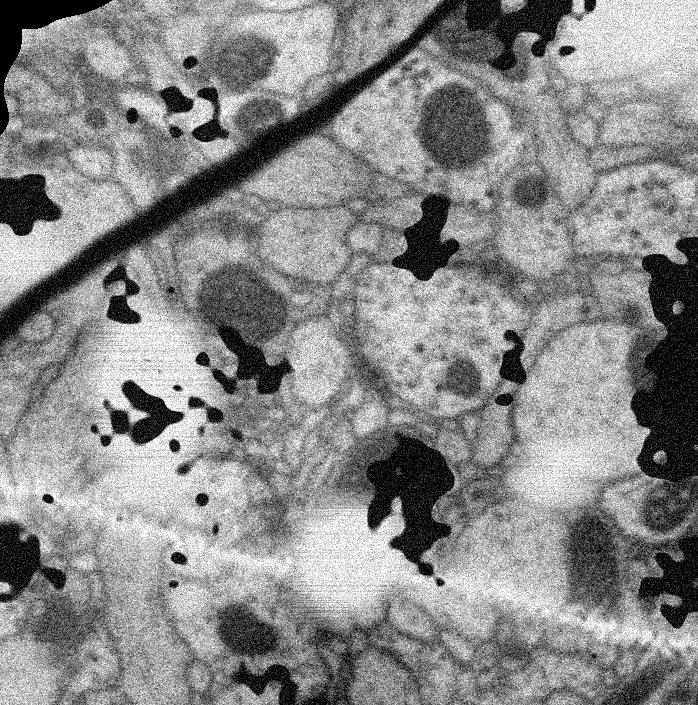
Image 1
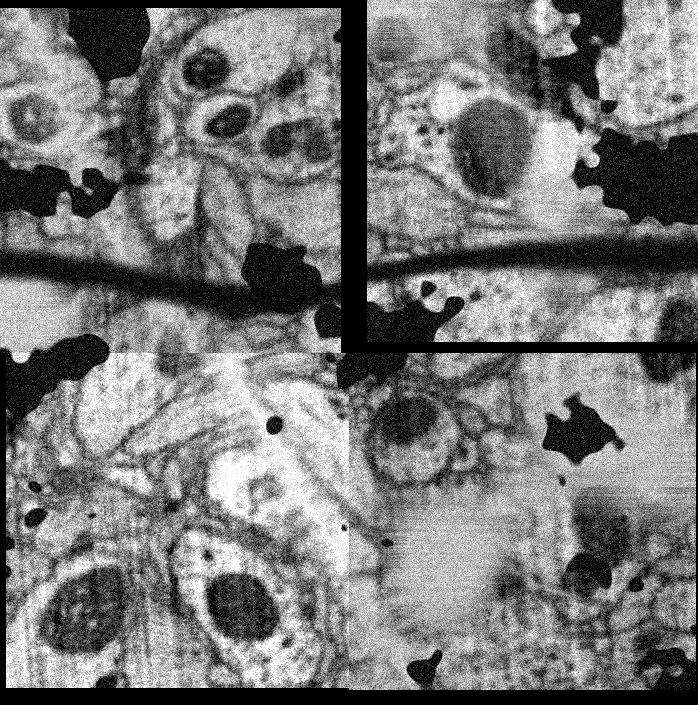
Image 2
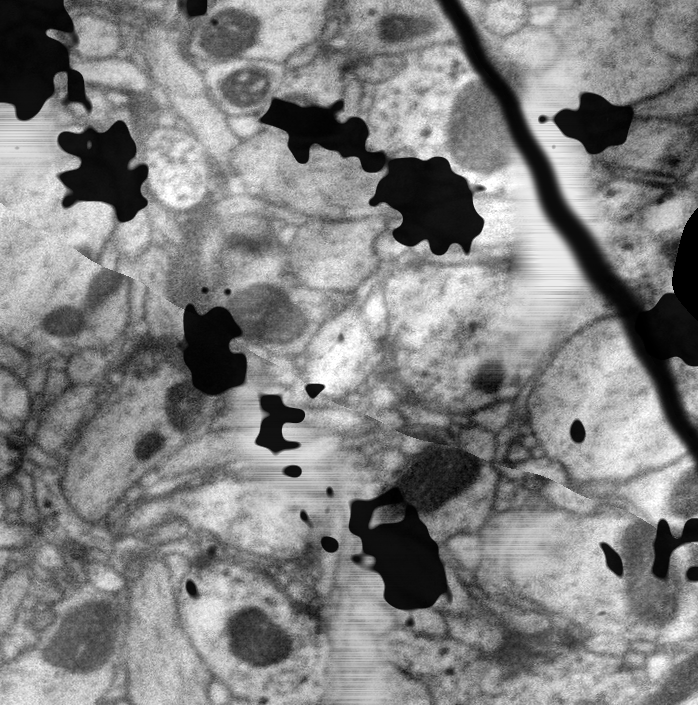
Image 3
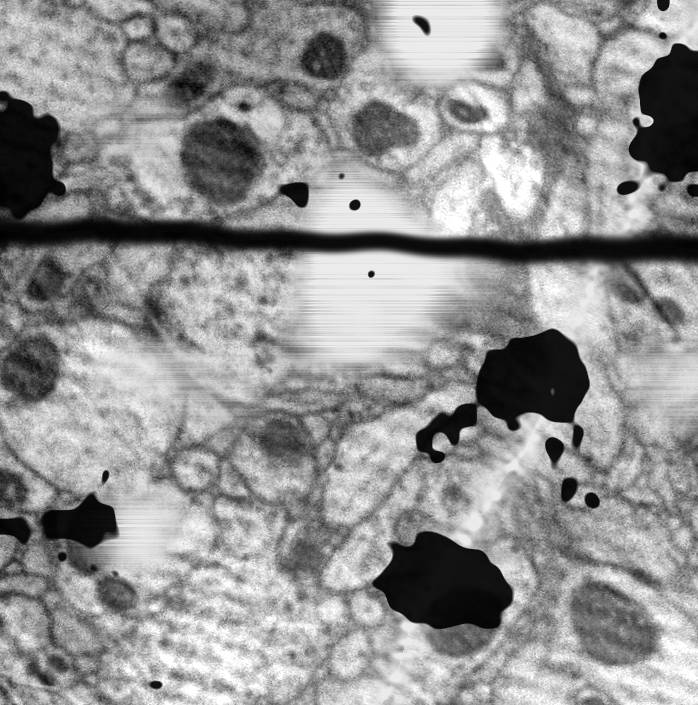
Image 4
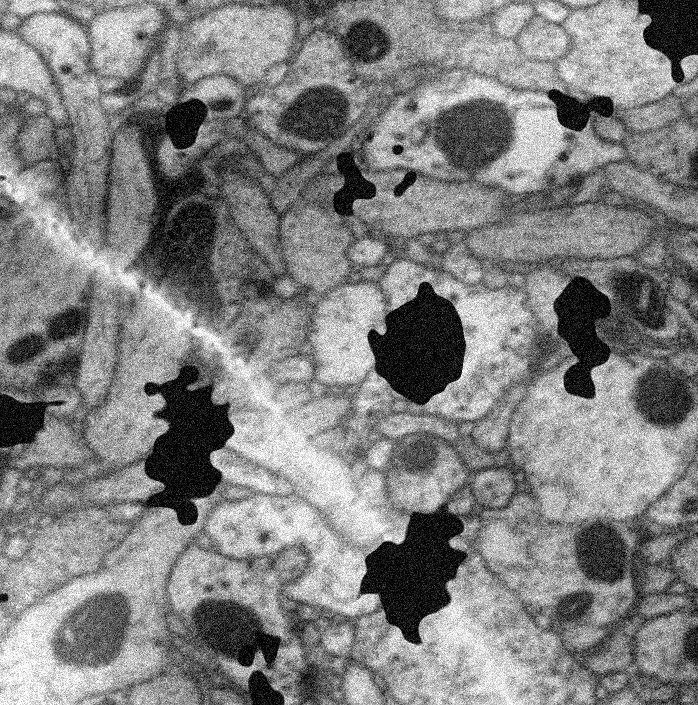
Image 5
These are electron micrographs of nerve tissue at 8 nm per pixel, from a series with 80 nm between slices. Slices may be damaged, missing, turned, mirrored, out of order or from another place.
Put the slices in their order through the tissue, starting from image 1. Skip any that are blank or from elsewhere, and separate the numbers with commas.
1, 3, 2, 4, 5

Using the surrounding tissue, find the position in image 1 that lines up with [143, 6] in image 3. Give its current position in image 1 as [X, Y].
[150, 32]

